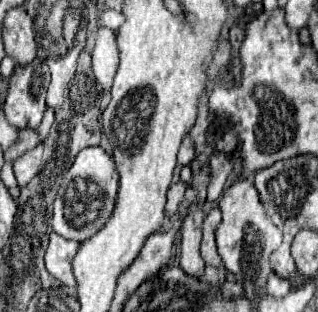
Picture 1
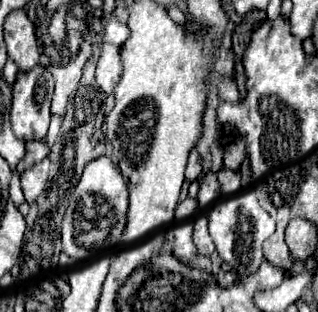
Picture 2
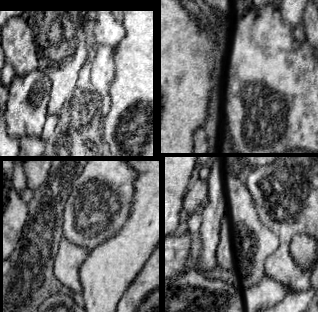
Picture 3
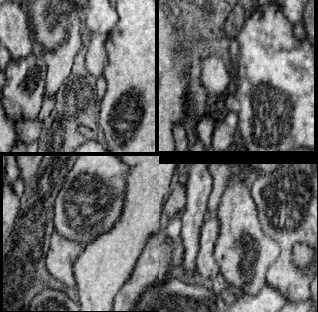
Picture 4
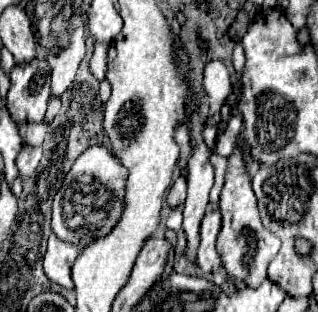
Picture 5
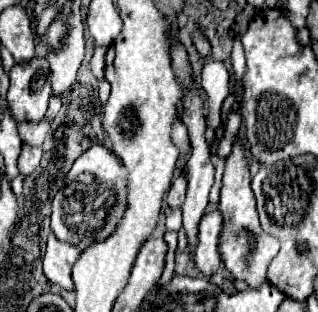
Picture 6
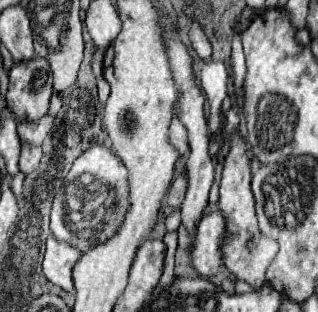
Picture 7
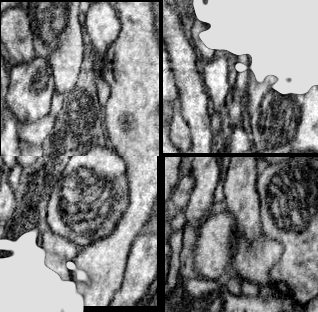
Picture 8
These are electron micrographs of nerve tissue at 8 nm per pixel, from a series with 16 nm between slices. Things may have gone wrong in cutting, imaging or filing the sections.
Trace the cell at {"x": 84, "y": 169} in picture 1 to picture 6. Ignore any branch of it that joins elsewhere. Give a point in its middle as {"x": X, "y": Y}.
{"x": 89, "y": 208}

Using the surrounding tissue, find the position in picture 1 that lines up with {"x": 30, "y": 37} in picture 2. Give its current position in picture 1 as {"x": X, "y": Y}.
{"x": 28, "y": 32}

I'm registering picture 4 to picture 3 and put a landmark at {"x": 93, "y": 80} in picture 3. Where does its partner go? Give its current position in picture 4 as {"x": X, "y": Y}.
{"x": 89, "y": 64}

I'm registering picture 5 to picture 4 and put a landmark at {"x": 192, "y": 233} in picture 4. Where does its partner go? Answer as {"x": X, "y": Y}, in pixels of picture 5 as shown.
{"x": 194, "y": 225}

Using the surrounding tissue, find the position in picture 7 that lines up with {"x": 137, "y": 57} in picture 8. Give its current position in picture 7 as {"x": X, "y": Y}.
{"x": 136, "y": 56}

